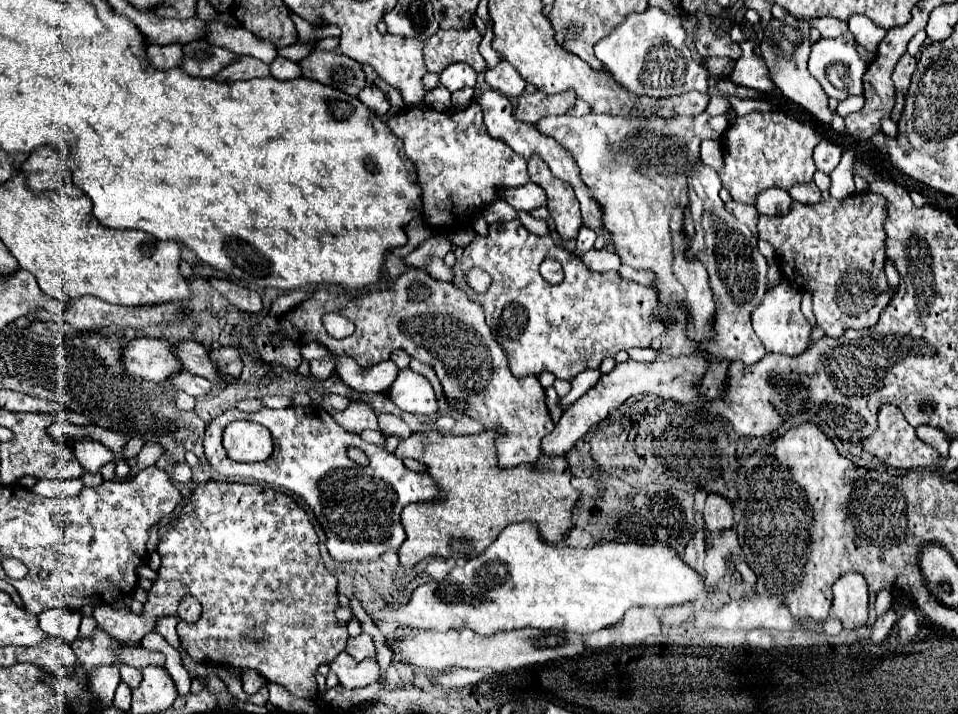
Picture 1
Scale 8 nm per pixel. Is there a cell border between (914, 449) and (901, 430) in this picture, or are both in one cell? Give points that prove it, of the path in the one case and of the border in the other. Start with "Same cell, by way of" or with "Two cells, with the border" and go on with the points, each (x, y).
Same cell, by way of (904, 441)

